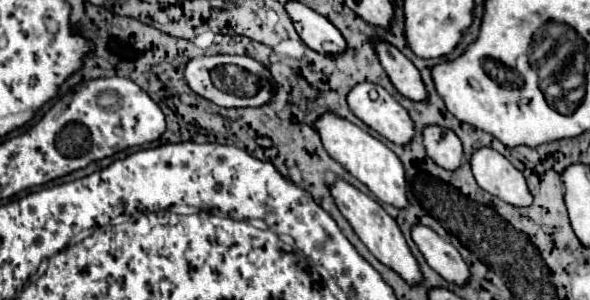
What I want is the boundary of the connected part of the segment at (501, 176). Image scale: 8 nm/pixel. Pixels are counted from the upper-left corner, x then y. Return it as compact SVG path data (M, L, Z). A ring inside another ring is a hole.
M482 148L472 156L472 174L480 188L510 206L526 208L532 204L526 178L496 150Z

